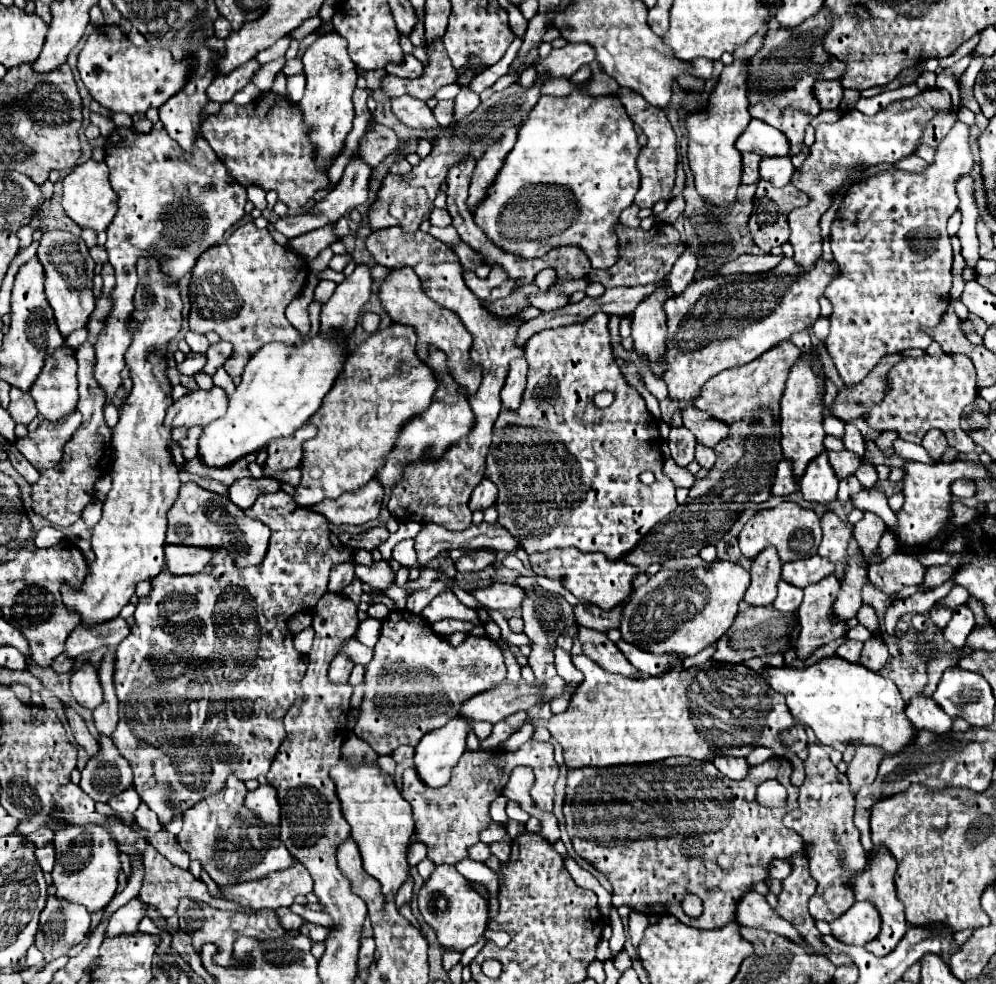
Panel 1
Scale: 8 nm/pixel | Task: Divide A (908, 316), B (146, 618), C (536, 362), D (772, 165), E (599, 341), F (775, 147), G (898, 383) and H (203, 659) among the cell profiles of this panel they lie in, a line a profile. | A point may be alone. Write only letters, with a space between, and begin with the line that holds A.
A
B H
C E
D
F
G

